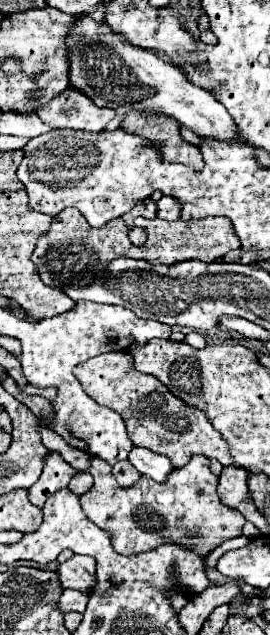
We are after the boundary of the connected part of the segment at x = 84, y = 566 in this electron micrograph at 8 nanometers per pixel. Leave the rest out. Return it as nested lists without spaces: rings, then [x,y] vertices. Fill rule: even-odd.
[[[74,555],[58,567],[58,575],[64,589],[76,589],[88,595],[96,587],[96,563],[92,557]]]

